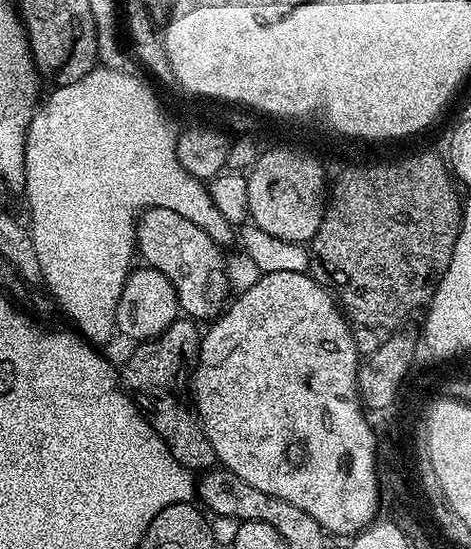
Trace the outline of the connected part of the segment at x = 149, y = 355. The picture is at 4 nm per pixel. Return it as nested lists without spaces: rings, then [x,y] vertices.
[[[177,319],[156,337],[141,341],[128,357],[118,376],[122,388],[152,424],[152,430],[162,438],[170,455],[189,471],[207,471],[217,464],[214,447],[206,439],[204,424],[190,396],[190,374],[200,356],[201,330],[192,319]]]

